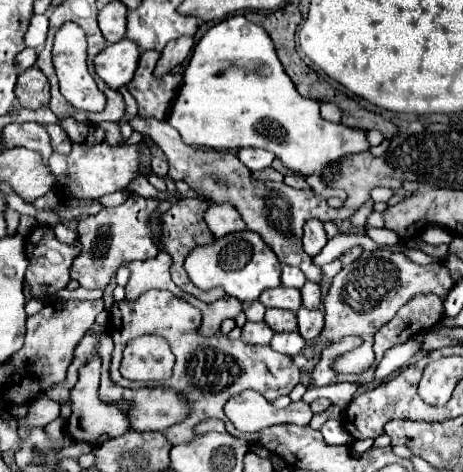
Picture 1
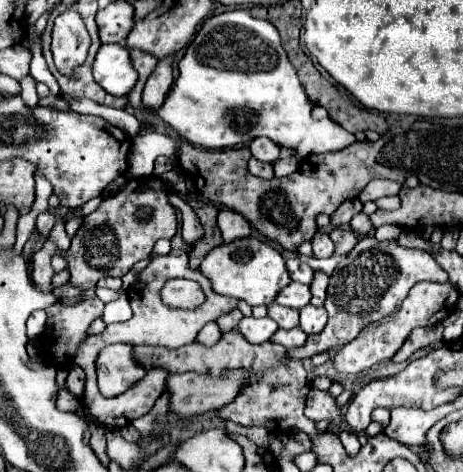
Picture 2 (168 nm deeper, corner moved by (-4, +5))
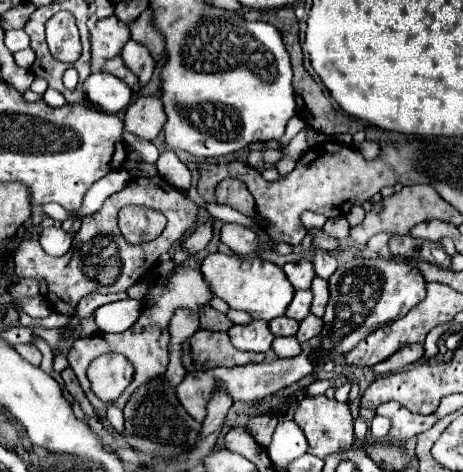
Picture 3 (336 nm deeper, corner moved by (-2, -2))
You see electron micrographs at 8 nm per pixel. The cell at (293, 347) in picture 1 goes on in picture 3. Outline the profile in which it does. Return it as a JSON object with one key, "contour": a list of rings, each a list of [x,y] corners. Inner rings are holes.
{"contour":[[[275,338],[273,352],[277,358],[291,358],[291,356],[301,354],[301,346],[299,346],[297,338]]]}

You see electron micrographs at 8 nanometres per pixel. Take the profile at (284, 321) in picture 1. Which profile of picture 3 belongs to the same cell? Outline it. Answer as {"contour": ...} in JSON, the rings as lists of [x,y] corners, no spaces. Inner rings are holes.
{"contour":[[[279,316],[279,318],[269,322],[269,328],[275,336],[295,336],[297,328],[299,328],[299,322],[291,320],[289,316]]]}

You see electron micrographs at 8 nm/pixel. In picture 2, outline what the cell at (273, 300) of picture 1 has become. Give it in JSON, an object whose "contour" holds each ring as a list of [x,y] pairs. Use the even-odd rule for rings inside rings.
{"contour":[[[289,283],[285,289],[281,289],[281,293],[275,299],[279,305],[283,307],[291,307],[291,309],[303,309],[309,301],[311,301],[311,293],[309,293],[309,285],[303,283]]]}

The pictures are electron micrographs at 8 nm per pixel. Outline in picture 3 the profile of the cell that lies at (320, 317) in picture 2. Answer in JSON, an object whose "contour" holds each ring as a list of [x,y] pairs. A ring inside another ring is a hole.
{"contour":[[[309,314],[309,316],[301,322],[299,332],[295,334],[295,338],[303,344],[303,342],[311,340],[313,336],[317,336],[317,334],[321,332],[321,328],[323,328],[323,320],[321,320],[321,318],[317,318],[317,316],[313,316],[313,314]]]}

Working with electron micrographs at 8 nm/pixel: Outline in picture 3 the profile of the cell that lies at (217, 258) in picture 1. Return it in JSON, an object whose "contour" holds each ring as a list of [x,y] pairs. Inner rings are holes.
{"contour":[[[215,252],[203,260],[201,272],[203,272],[205,280],[209,282],[209,288],[215,296],[225,300],[229,304],[229,308],[233,308],[233,310],[249,312],[251,318],[259,318],[265,322],[279,318],[285,314],[289,302],[293,300],[295,288],[287,280],[283,268],[273,262],[261,260],[257,256],[243,258],[243,256],[235,256],[235,254]]]}

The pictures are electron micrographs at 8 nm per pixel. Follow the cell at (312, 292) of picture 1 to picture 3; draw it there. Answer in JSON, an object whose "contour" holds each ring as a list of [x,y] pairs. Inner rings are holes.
{"contour":[[[315,278],[315,280],[313,280],[313,286],[311,286],[311,292],[313,292],[311,312],[313,312],[315,316],[323,318],[325,306],[327,306],[327,300],[329,300],[329,286],[327,286],[327,280]]]}

